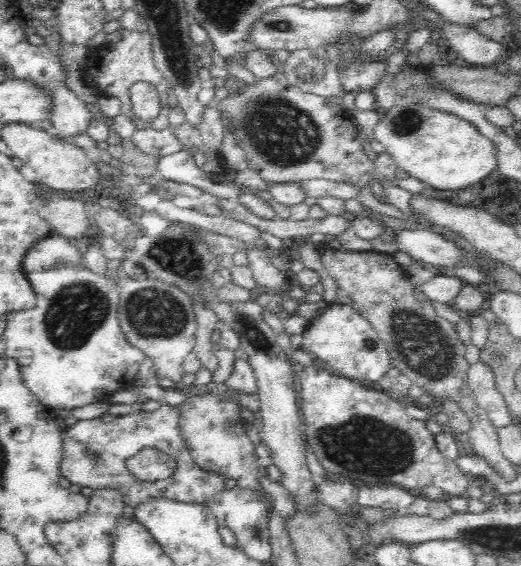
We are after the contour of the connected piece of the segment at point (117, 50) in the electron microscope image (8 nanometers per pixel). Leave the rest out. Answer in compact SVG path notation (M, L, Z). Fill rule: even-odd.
M124 30L122 38L118 42L105 42L102 46L92 49L84 64L83 80L87 85L93 87L98 92L98 95L117 97L120 101L120 111L134 123L137 129L149 125L157 131L163 131L163 129L172 126L168 118L170 108L167 104L167 94L170 91L170 85L155 65L152 52L152 35L148 31ZM135 83L149 83L149 85L152 85L157 90L160 101L160 113L153 123L144 123L132 110L130 89Z

